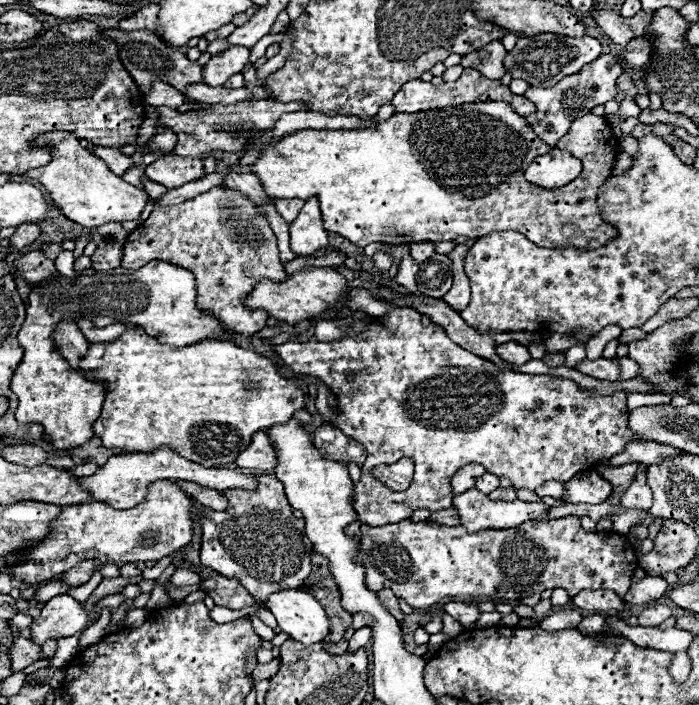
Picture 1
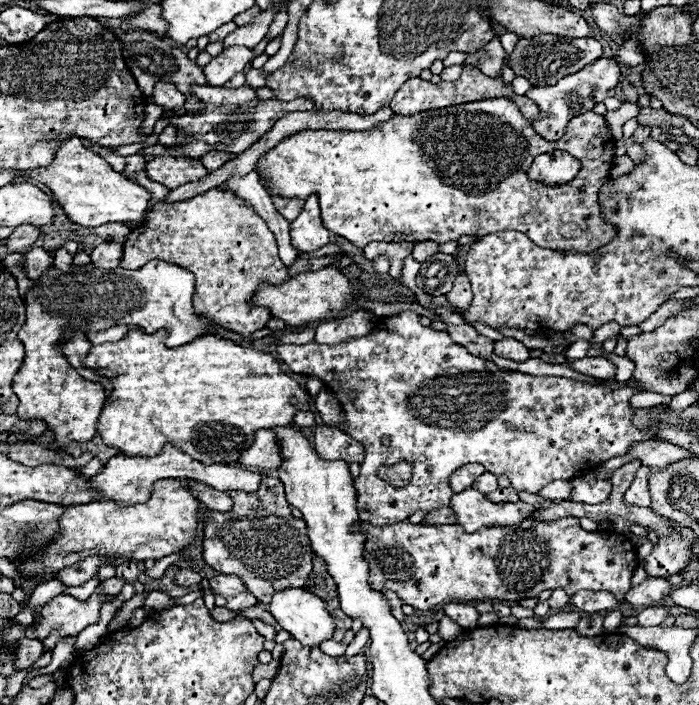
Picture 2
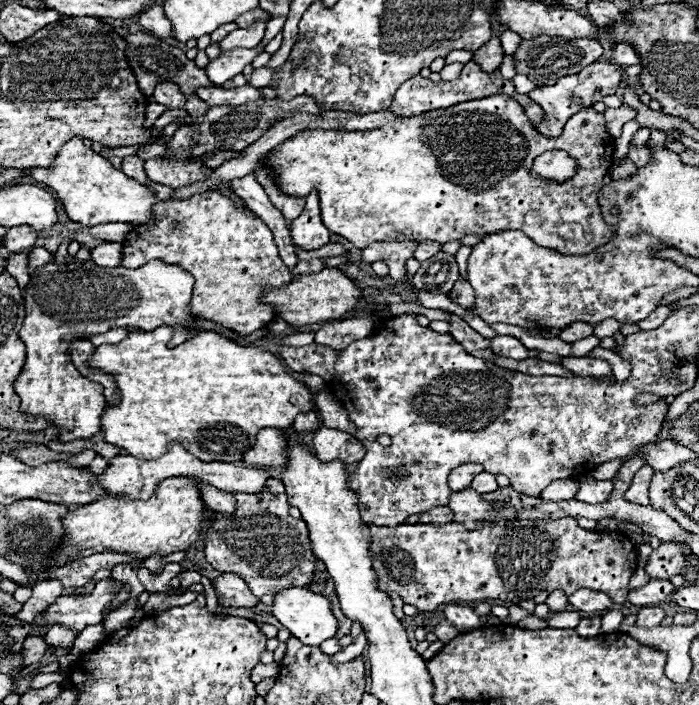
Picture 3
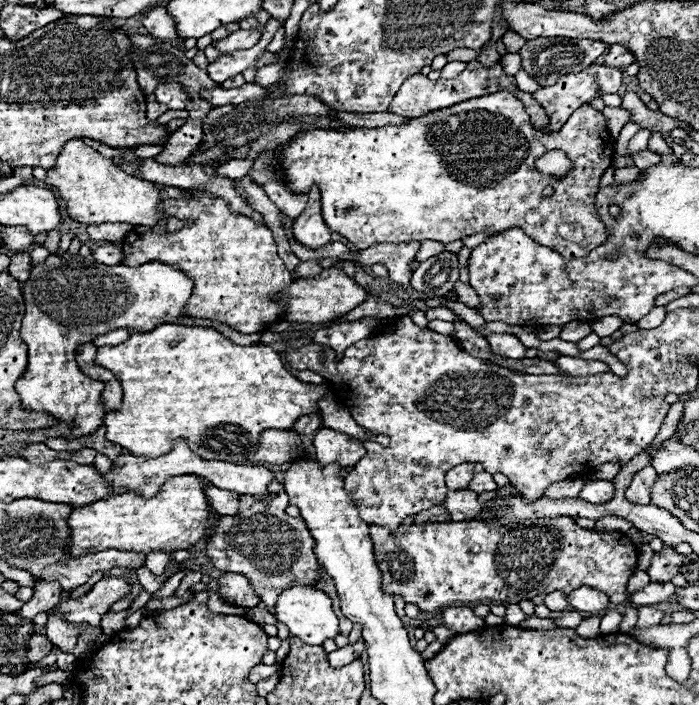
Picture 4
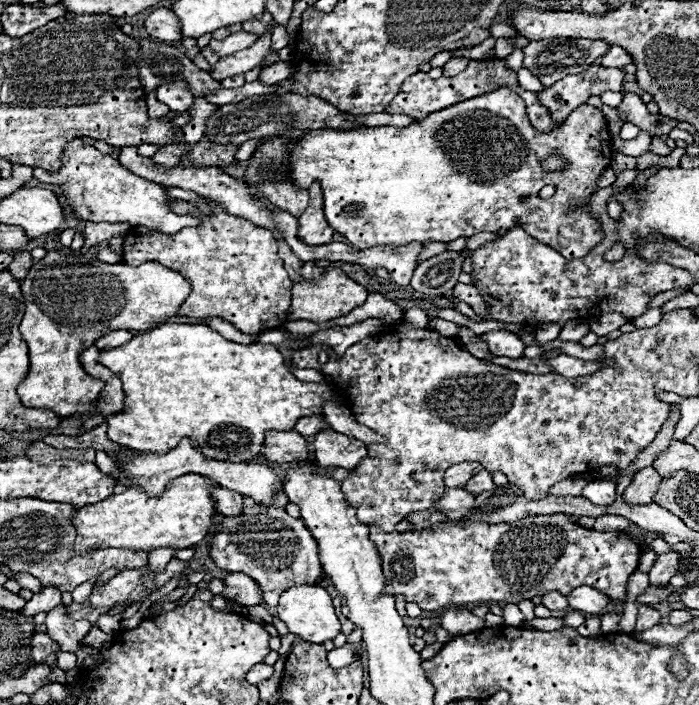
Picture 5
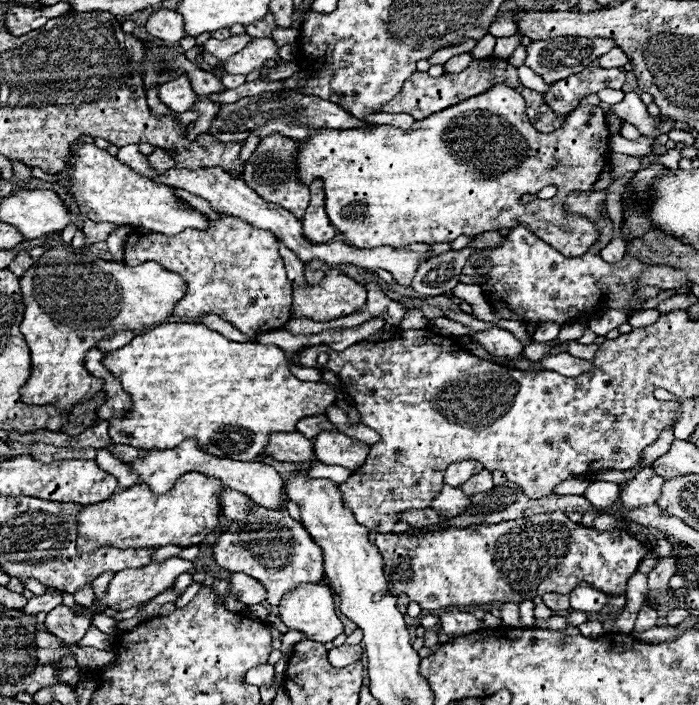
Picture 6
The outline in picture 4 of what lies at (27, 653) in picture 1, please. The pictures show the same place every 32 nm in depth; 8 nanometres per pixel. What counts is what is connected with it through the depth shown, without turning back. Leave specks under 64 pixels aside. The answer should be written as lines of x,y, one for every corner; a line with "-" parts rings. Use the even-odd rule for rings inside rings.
34,634
28,640
28,662
40,662
54,650
58,650
58,646
54,646
44,634

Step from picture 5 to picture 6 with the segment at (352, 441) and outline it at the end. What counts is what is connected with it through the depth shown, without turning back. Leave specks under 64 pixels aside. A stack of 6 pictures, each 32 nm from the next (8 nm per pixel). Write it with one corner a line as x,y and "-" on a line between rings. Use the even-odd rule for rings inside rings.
322,432
316,436
316,456
322,464
338,464
348,470
360,468
368,456
368,446
340,432

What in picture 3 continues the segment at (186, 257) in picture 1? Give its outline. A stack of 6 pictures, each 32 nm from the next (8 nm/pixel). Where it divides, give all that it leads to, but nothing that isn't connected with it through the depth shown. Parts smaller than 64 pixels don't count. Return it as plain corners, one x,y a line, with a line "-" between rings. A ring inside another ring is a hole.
216,192
196,194
186,200
162,200
156,204
156,222
152,226
134,226
134,230
128,232
124,240
122,266
140,268
150,260
162,260
166,264
174,264
190,272
196,280
194,294
190,298
190,312
196,318
218,322
242,336
266,328
266,324
276,318
276,308
272,304
264,304
262,296
268,290
284,288
292,280
290,270
278,258
276,242
268,226
252,212
236,208
230,198
224,198

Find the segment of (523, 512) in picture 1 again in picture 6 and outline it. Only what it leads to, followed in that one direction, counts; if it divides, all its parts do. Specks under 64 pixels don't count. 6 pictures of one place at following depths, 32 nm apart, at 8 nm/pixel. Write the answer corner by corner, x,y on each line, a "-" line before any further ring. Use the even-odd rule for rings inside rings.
448,484
442,486
442,492
438,492
430,504
430,508
442,516
458,516
468,506
470,506
470,496
462,494
460,488
452,488

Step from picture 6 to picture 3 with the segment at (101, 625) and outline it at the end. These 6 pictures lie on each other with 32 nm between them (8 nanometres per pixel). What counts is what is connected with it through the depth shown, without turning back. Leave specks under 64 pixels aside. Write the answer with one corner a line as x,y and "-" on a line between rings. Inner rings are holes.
136,598
128,600
128,604
116,612
110,612
106,618
104,618
104,632
110,636
122,628
126,628
128,620
134,616
134,604
136,604

